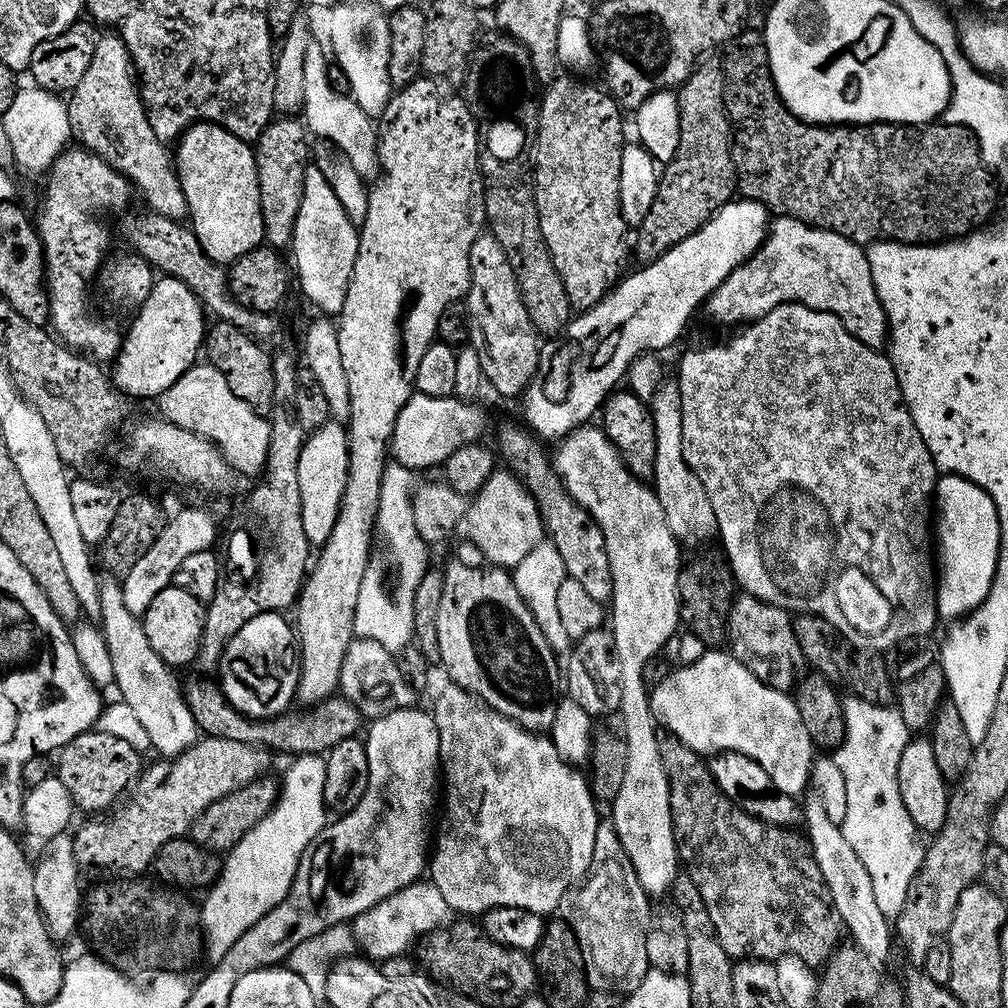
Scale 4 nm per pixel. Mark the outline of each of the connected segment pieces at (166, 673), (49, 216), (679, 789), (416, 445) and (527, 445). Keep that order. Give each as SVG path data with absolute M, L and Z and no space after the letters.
M104 578L100 581L100 601L102 610L98 621L99 627L104 634L106 650L110 650L110 662L114 664L114 678L116 679L115 691L120 691L119 699L131 710L142 724L142 729L149 735L149 742L153 749L160 751L159 755L164 758L171 758L180 755L198 739L196 719L190 714L190 710L184 701L184 693L178 680L175 680L173 669L150 650L150 642L146 642L146 630L144 629L141 617L130 614L126 610L126 602L122 598L122 584L116 578Z
M68 146L53 161L47 173L48 185L44 188L44 201L40 204L40 213L34 216L36 233L40 236L40 245L44 248L44 275L48 290L48 315L50 328L59 341L97 362L115 361L120 353L122 332L112 324L99 320L88 305L88 283L97 279L101 265L109 255L108 228L99 212L111 204L120 204L130 193L130 185L122 174L115 172L102 158L79 146Z
M671 732L659 733L658 750L668 779L672 833L679 841L678 856L683 867L684 864L688 867L686 874L694 886L698 886L706 910L710 910L710 922L714 922L722 950L733 958L752 957L767 962L775 962L784 955L800 956L809 962L827 957L841 939L842 925L833 909L822 870L818 870L812 845L801 833L800 836L796 833L795 827L767 824L734 806L734 802L722 794L718 782L714 782L701 753L686 746Z
M413 391L406 406L402 406L402 410L398 410L398 418L394 422L390 452L395 463L402 464L411 470L428 468L431 464L443 465L448 456L454 454L454 450L458 450L463 444L477 443L483 437L480 435L488 428L488 416L483 410L485 411L479 403L465 402L457 399L454 395L430 397L420 391Z
M504 422L496 432L498 454L507 463L507 469L518 476L524 487L535 498L540 518L544 524L549 541L562 557L565 575L581 583L595 601L607 603L613 592L613 574L610 570L609 550L605 536L596 521L566 491L557 475L551 455L544 447L545 443L521 423Z

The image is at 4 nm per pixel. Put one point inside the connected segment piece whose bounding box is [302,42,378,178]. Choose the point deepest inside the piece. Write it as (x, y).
(327, 114)

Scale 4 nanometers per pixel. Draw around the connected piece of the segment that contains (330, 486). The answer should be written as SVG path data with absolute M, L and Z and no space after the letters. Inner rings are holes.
M326 422L305 439L298 458L298 490L302 498L302 530L306 530L309 545L322 546L330 538L340 514L340 503L348 486L348 432L340 422Z

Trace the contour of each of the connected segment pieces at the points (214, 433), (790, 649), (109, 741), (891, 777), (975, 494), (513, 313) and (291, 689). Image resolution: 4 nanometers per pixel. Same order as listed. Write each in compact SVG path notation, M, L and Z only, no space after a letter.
M197 362L158 398L159 415L215 444L237 473L259 477L269 461L271 425L259 412L242 402L226 386L226 378L213 364Z
M747 594L737 595L732 601L726 648L735 660L745 664L763 684L768 684L779 692L791 693L795 689L802 672L800 664L805 663L802 646L798 646L788 609L767 604L764 600Z
M89 730L78 734L75 738L59 749L58 757L60 761L55 761L54 774L62 782L62 786L66 786L66 790L70 794L73 805L77 809L80 808L84 814L100 814L105 810L111 809L113 805L117 803L118 797L135 781L136 777L140 775L142 771L142 763L140 764L140 758L142 758L142 752L135 749L134 746L130 746L129 742L125 739L116 738L113 734L106 734L97 732L95 730Z
M855 694L848 696L841 701L844 738L832 754L846 781L846 818L841 828L846 842L862 858L866 874L870 874L878 910L895 918L906 902L914 874L924 861L925 845L918 842L920 832L902 802L898 786L898 763L912 732L895 707L866 702Z
M947 474L941 475L937 479L934 508L938 513L934 520L934 540L938 545L938 564L939 567L940 564L944 567L938 572L936 614L941 621L955 622L976 609L990 590L990 582L994 578L994 570L998 562L998 546L1000 545L998 514L994 510L994 502L990 502L990 494L986 494L986 490L982 490L966 478Z
M482 234L470 246L470 266L472 267L472 287L468 289L466 303L468 305L468 338L470 346L477 351L483 370L483 379L501 397L519 397L536 374L540 361L541 345L538 341L536 327L526 314L526 306L520 301L520 291L514 278L514 270L510 270L510 262L506 254L502 254L502 246L492 235Z
M279 611L262 612L250 618L242 627L228 639L224 651L220 654L218 669L218 683L224 692L224 697L244 713L245 716L257 718L271 718L279 716L281 712L293 703L296 687L300 681L300 661L298 659L298 644L294 639L294 628L291 623L283 620Z

